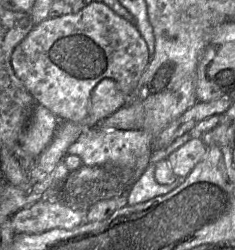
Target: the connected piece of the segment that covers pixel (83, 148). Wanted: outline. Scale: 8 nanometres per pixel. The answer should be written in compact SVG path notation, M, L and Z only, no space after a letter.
M94 127L83 130L79 138L69 146L67 154L81 158L85 166L113 164L136 173L136 180L147 168L152 155L152 135L144 130L103 129Z

